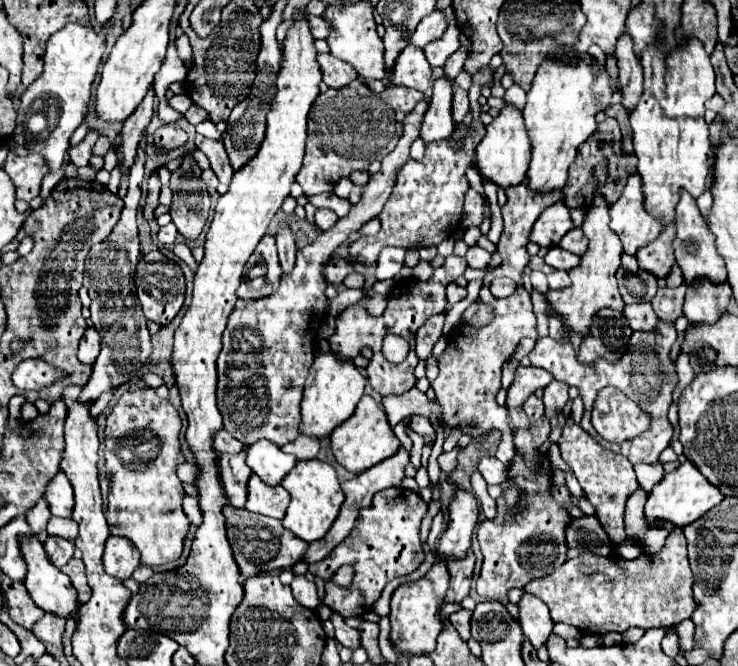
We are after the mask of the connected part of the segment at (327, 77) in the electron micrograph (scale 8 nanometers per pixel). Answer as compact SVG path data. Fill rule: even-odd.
M318 54L318 64L320 64L320 70L322 70L324 82L334 90L344 88L352 80L358 78L358 72L352 68L352 64L338 60L332 54Z

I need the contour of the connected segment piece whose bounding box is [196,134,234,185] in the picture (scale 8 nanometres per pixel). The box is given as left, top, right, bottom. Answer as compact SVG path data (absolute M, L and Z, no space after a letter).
M196 134L196 148L208 156L212 170L218 176L220 183L229 185L234 172L232 172L232 166L228 162L228 154L224 150L222 140L212 140L212 138Z

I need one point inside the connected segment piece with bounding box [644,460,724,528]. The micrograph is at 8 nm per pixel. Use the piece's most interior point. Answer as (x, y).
(684, 495)

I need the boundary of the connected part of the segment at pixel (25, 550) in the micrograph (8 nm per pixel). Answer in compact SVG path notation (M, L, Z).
M30 534L30 536L20 536L20 550L24 554L24 560L28 564L28 574L26 574L26 588L28 592L32 594L34 602L44 608L46 612L54 612L54 614L60 614L60 616L78 616L78 598L76 598L76 590L72 588L72 582L68 580L68 576L56 568L46 550L44 550L44 544L38 540L36 534Z

